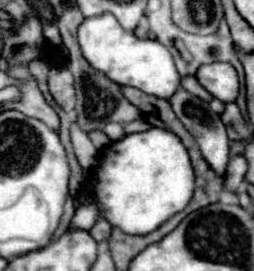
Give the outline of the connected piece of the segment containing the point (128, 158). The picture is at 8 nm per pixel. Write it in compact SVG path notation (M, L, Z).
M149 128L105 146L87 186L111 226L119 226L125 234L149 234L187 206L193 180L189 154L179 138L167 130Z

